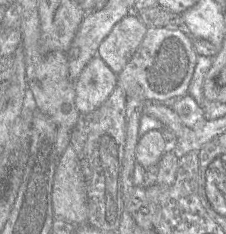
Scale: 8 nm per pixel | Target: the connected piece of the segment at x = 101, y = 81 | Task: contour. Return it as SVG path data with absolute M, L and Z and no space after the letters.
M94 56L75 81L75 106L79 113L99 108L117 86L117 74L98 56Z

